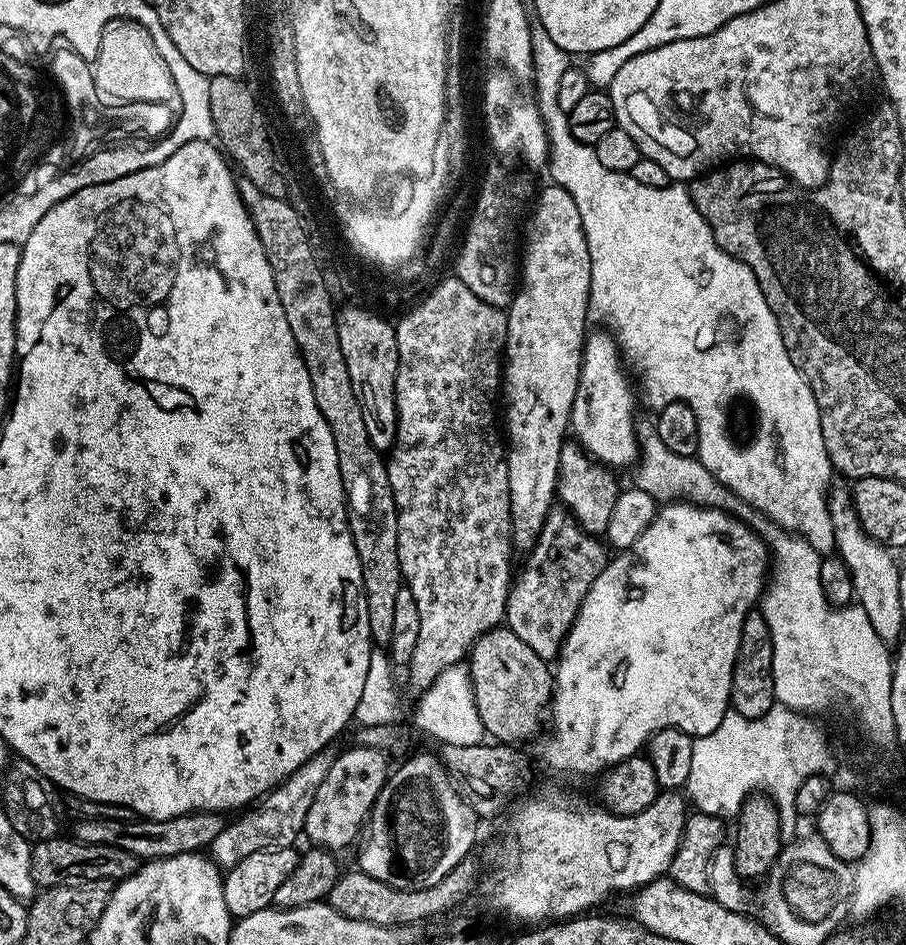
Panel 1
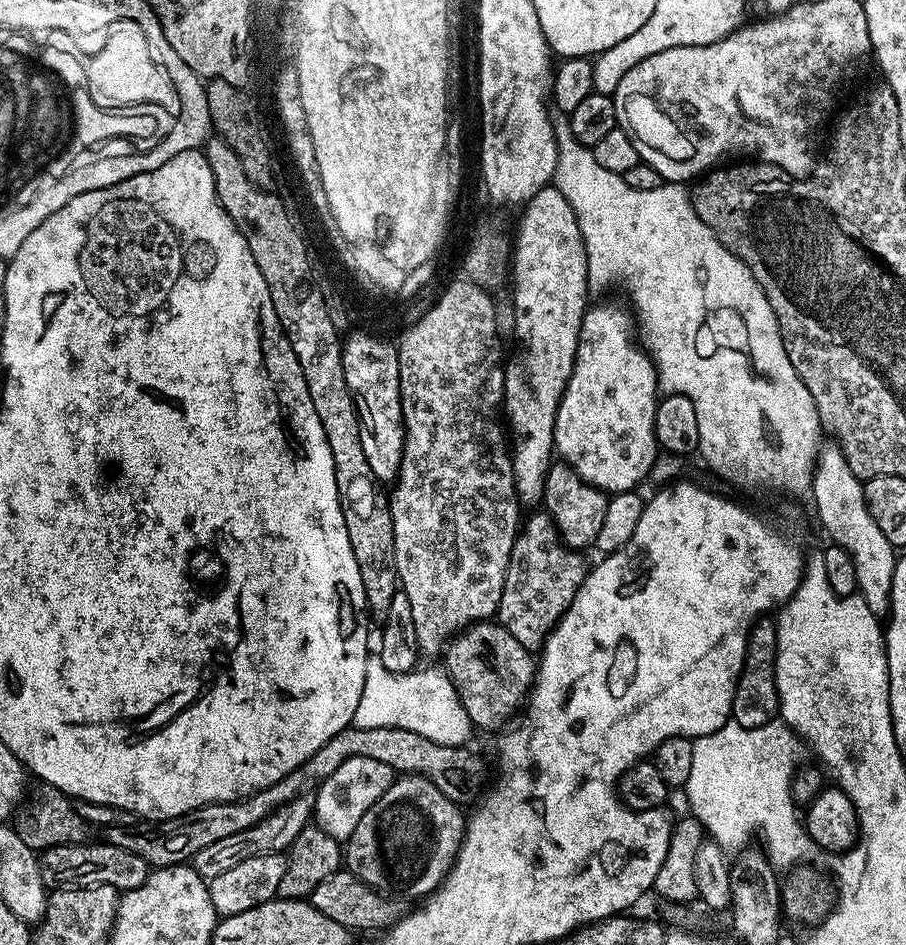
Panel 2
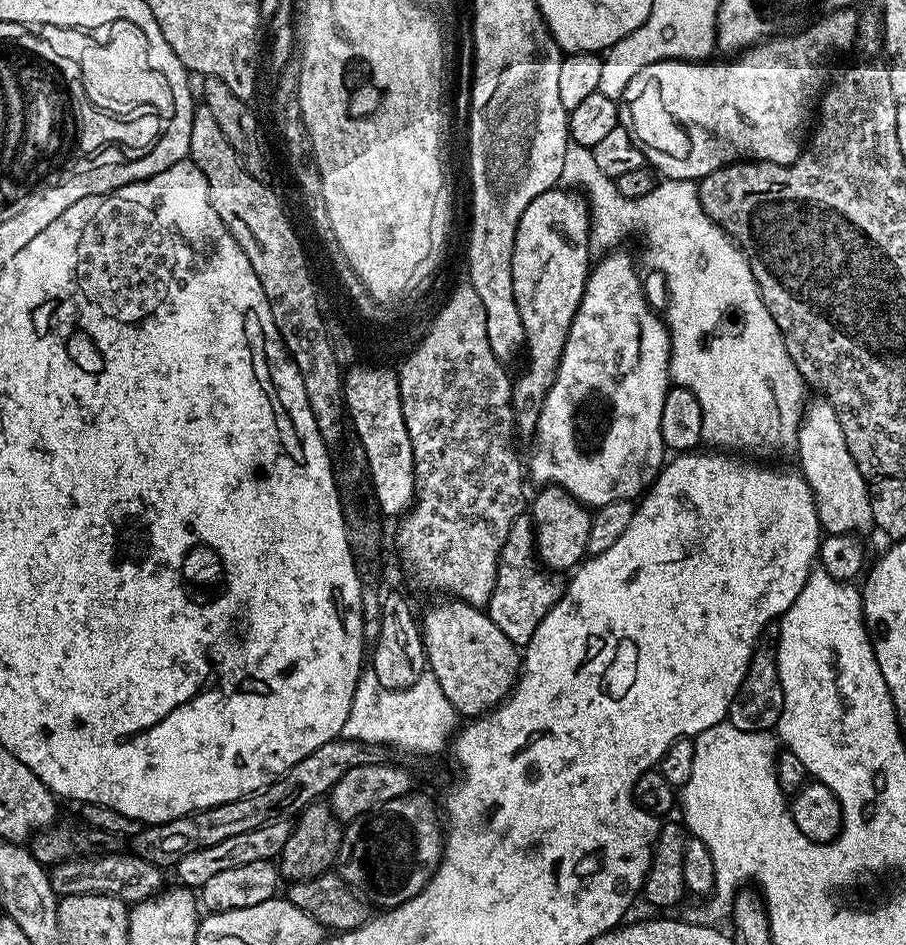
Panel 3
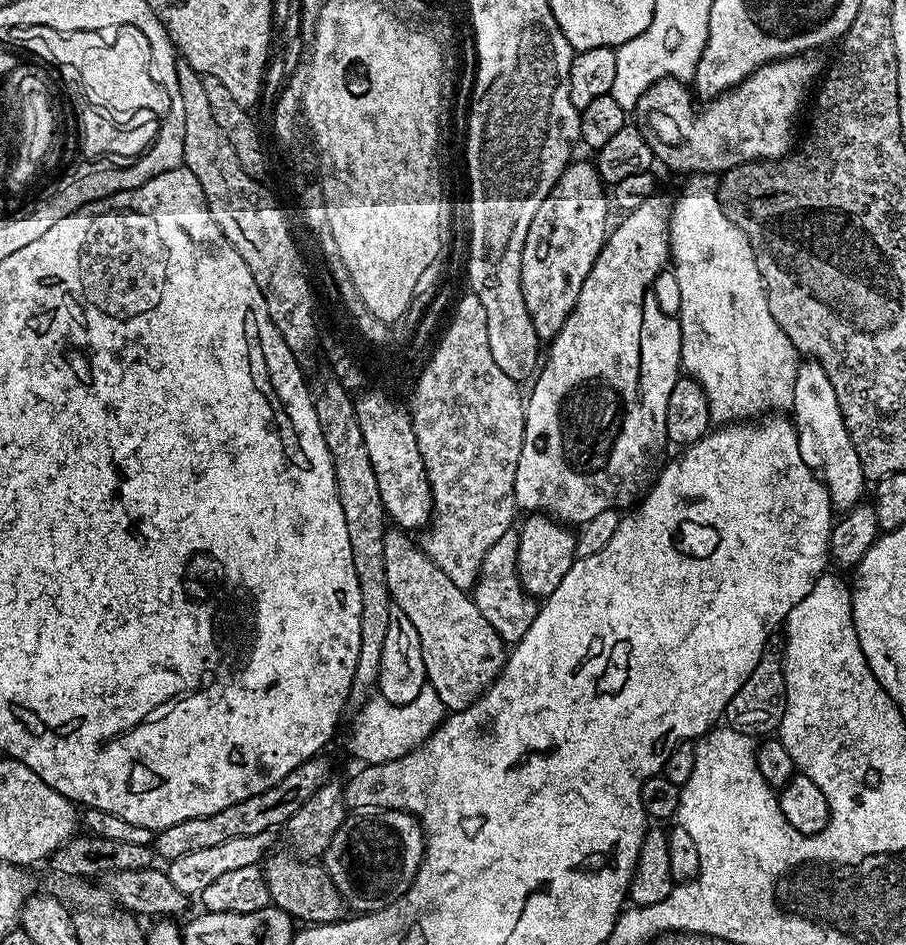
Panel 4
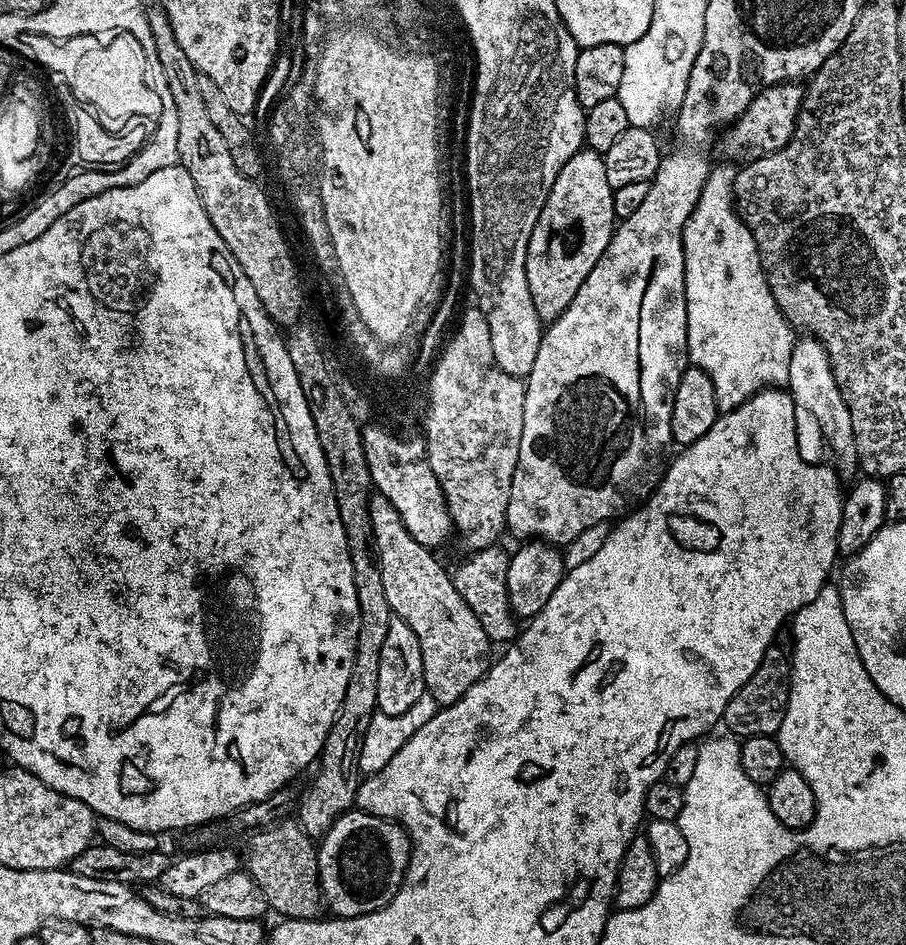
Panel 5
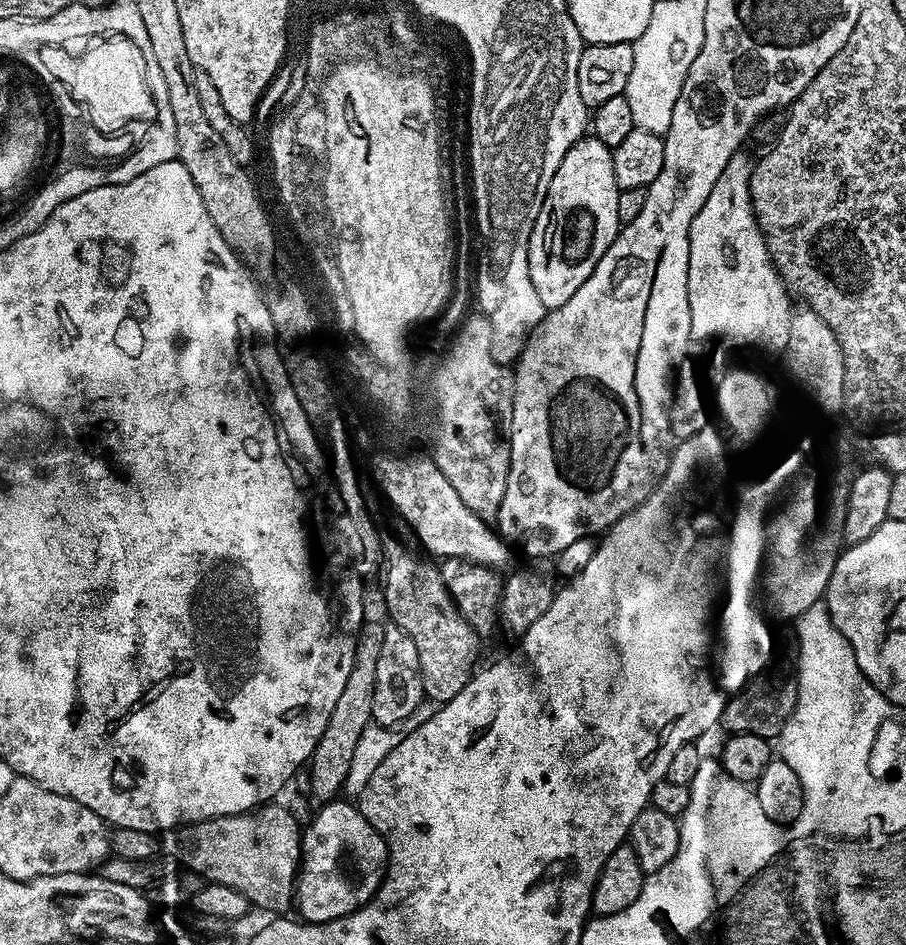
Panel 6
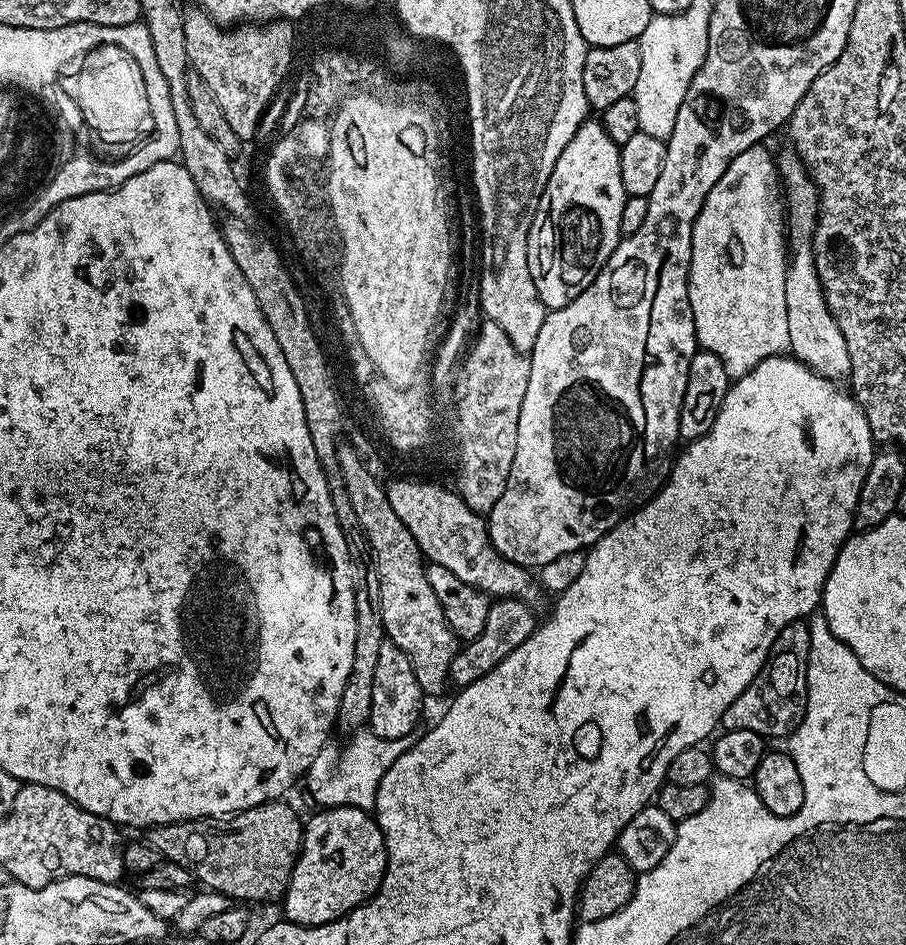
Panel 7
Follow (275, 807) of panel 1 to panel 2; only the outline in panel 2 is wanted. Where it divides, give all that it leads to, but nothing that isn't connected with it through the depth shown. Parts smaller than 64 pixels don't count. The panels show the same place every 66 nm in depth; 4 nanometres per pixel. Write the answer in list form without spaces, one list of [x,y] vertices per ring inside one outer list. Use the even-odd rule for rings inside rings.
[[[308,794],[295,796],[290,802],[275,808],[269,816],[259,820],[250,830],[242,834],[230,834],[230,838],[222,838],[222,842],[213,842],[211,846],[206,846],[206,850],[198,850],[198,854],[190,861],[191,867],[195,868],[199,876],[211,878],[218,874],[226,874],[230,866],[238,866],[238,862],[246,858],[254,858],[258,854],[287,853],[292,847],[294,838],[298,838],[298,834],[302,834],[302,830],[309,827],[313,816],[313,797]]]

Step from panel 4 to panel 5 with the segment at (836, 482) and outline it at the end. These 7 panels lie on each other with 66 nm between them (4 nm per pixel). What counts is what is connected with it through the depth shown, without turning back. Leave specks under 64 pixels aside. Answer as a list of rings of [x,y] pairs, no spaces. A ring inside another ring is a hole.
[[[815,338],[797,339],[792,345],[790,354],[790,374],[787,391],[792,393],[797,409],[801,413],[809,412],[814,423],[820,427],[828,448],[832,451],[834,467],[841,477],[855,477],[858,472],[856,459],[856,443],[854,442],[854,422],[850,422],[850,410],[842,398],[842,390],[838,390],[838,382],[834,378],[834,370],[830,366],[830,358],[820,341]]]

